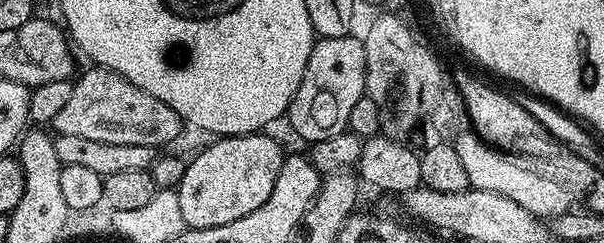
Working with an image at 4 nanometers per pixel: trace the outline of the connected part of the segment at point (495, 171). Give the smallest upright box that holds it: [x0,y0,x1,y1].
[453,131,572,221]

